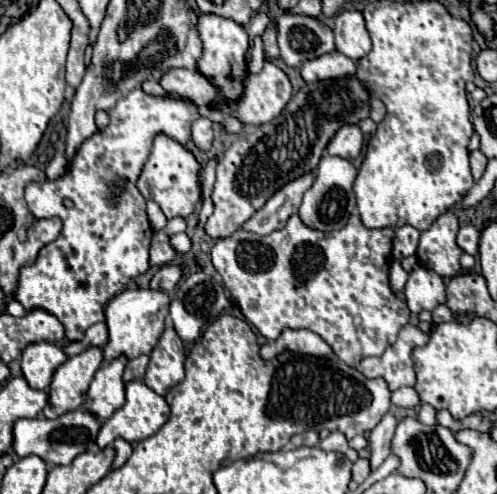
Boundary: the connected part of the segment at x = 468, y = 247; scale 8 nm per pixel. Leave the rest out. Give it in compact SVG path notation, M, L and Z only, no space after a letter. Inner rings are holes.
M461 226L459 234L457 234L457 244L471 256L477 254L477 248L479 248L479 236L481 232L475 228L475 226Z

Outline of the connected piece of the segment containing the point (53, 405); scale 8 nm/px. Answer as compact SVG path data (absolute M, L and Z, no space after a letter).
M97 346L63 362L53 374L53 382L49 388L49 404L43 410L45 418L57 418L65 412L81 408L93 374L101 366L101 362L103 350Z

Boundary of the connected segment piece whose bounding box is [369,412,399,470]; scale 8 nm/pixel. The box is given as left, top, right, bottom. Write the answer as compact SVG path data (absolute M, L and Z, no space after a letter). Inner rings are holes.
M387 412L383 420L373 428L371 440L371 470L375 470L391 454L391 438L397 428L397 418L393 412Z

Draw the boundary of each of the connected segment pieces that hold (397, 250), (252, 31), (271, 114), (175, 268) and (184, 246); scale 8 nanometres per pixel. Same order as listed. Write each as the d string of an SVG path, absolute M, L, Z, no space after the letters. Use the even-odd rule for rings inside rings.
M401 226L395 230L393 238L393 258L403 260L407 256L413 256L419 242L419 230L413 226Z
M255 14L253 16L253 20L251 20L251 24L249 24L249 36L253 38L253 36L261 36L263 32L265 32L265 28L267 28L267 24L269 24L269 16L267 14Z
M265 62L259 74L253 74L238 104L239 119L244 124L263 124L281 114L291 98L287 74L273 62Z
M179 264L161 266L159 272L151 280L151 288L155 288L155 290L161 288L161 290L167 290L167 292L173 292L173 288L181 280L181 276L183 276L183 266L179 266Z
M185 232L173 234L173 236L169 238L169 242L171 242L173 250L175 250L175 252L179 252L179 254L183 254L183 252L187 252L187 250L191 248L191 240L189 240L189 236L187 236Z

